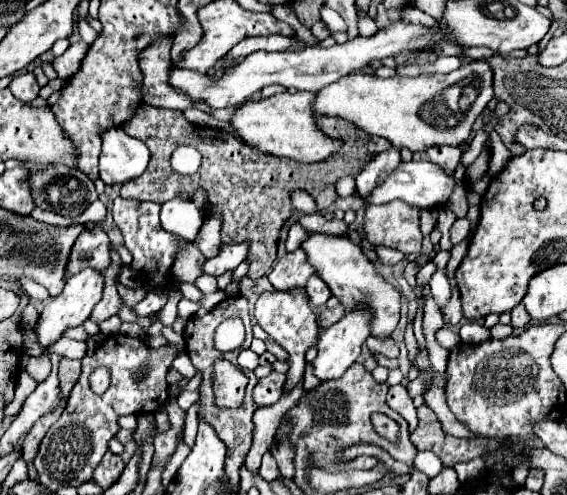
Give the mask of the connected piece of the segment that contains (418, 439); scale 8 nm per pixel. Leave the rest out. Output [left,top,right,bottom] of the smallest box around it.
[411,402,505,466]

